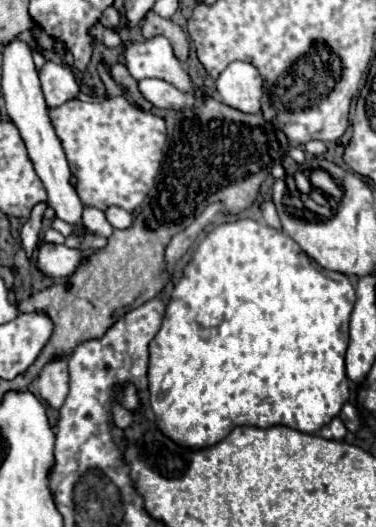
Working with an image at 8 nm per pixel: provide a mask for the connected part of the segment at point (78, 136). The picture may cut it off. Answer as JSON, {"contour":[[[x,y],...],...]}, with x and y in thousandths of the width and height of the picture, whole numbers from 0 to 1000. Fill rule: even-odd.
{"contour":[[[327,182],[279,186],[274,194],[173,194],[130,209],[130,224],[141,224],[189,326],[205,334],[205,368],[226,391],[263,398],[322,391],[354,402],[386,380],[434,300],[434,224],[354,205]]]}

